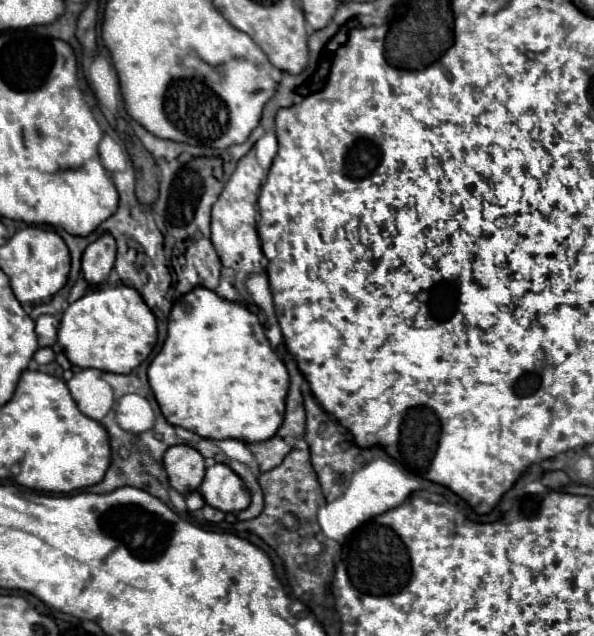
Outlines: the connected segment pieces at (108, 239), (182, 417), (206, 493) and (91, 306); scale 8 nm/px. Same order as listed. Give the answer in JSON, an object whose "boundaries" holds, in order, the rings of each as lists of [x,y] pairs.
{"boundaries":[[[[104,234],[96,242],[92,242],[82,254],[84,280],[90,286],[102,284],[114,266],[114,256],[116,256],[116,242],[110,234]]],[[[196,288],[184,294],[172,306],[168,338],[150,362],[148,382],[164,418],[172,426],[182,426],[208,440],[236,438],[246,444],[264,442],[276,434],[284,418],[288,370],[270,348],[258,316],[254,316],[246,306],[228,302],[206,288]]],[[[214,464],[206,468],[206,476],[198,492],[202,494],[208,506],[222,510],[222,512],[238,514],[246,510],[250,504],[248,488],[238,478],[238,474],[226,464]]],[[[104,286],[86,292],[80,300],[66,308],[60,320],[58,344],[74,366],[96,368],[112,374],[128,374],[148,358],[156,342],[156,334],[156,318],[134,288]]]]}

